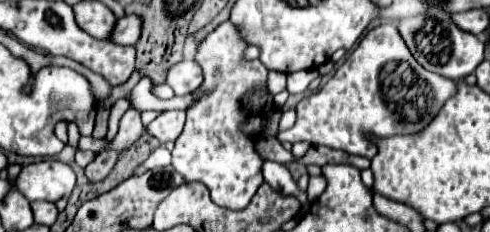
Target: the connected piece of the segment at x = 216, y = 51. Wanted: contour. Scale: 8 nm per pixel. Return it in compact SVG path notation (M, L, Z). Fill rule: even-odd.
M229 20L221 22L213 32L209 32L199 42L195 62L203 70L203 84L197 90L193 90L195 100L187 108L185 128L181 136L175 140L175 148L173 148L173 168L183 176L183 180L187 184L189 182L205 184L211 192L211 200L217 206L229 208L229 210L243 210L263 182L263 176L261 176L263 158L255 148L255 138L243 132L243 126L249 120L249 112L243 108L243 98L251 92L261 92L267 88L267 68L259 60L245 60L243 52L247 50L247 46L249 44L243 38L239 26L235 26Z

